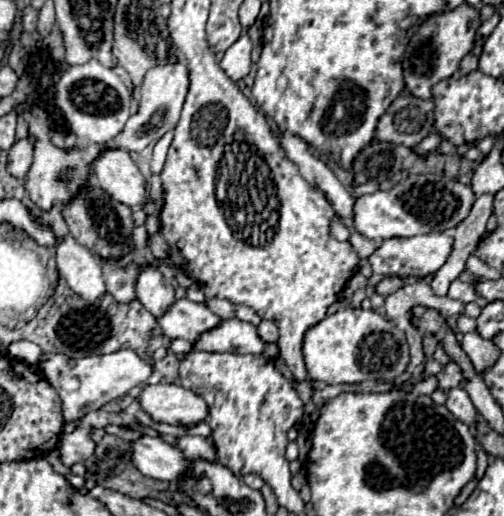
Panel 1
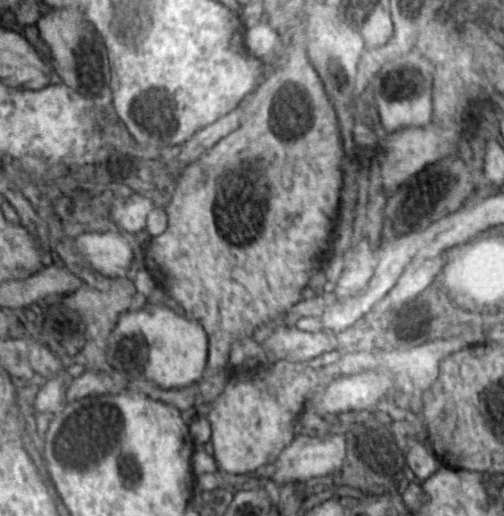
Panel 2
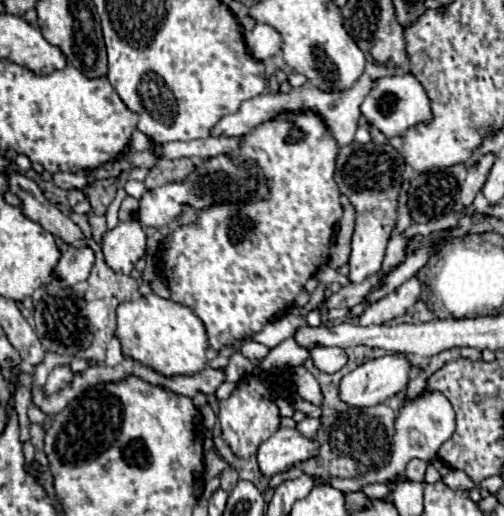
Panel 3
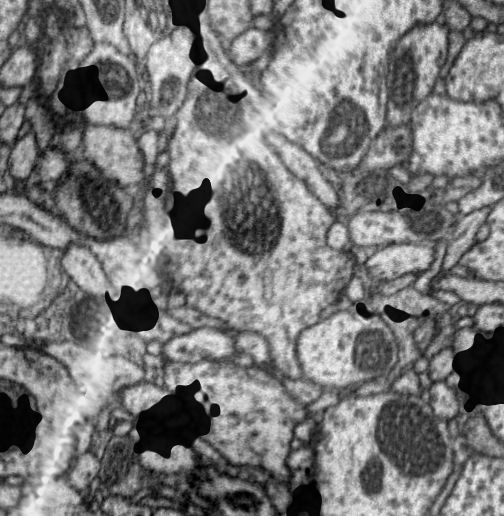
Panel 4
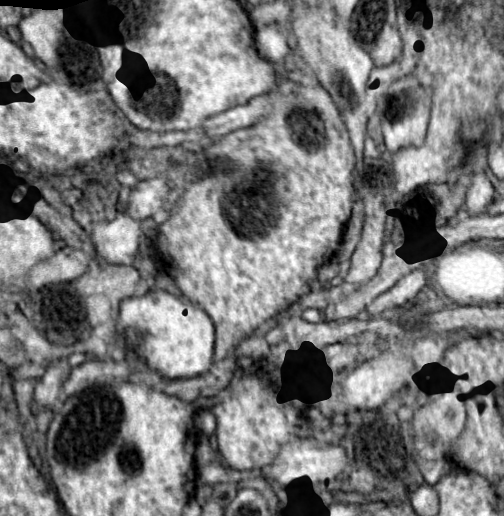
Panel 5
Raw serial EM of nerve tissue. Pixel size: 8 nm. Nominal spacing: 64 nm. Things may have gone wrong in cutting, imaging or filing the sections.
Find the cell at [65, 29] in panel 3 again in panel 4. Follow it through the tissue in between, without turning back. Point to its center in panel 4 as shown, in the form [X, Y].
[417, 60]

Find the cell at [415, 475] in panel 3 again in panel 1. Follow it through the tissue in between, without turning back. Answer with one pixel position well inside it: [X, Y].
[74, 447]

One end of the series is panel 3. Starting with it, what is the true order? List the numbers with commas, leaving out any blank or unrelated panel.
3, 5, 2, 4, 1

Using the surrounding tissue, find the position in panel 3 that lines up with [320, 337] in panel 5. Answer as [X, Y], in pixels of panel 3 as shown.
[321, 340]

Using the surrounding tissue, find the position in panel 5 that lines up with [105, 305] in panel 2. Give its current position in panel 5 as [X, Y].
[107, 292]

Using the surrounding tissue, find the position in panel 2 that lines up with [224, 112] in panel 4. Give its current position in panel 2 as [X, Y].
[285, 112]

